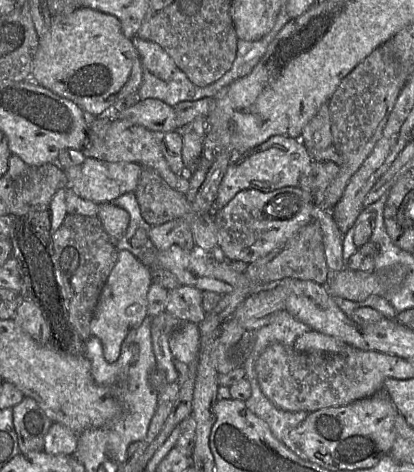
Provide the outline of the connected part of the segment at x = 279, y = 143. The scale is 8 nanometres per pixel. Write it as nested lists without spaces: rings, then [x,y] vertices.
[[[285,135],[272,136],[238,158],[233,158],[218,188],[213,210],[222,209],[242,190],[271,192],[285,187],[297,187],[313,162],[309,150],[300,139]]]

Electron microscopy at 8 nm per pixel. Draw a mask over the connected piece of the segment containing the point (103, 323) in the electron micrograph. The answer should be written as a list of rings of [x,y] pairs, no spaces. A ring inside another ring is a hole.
[[[127,250],[118,253],[117,262],[112,269],[99,297],[90,330],[103,345],[103,355],[109,363],[117,360],[120,347],[130,330],[141,325],[147,313],[147,294],[150,289],[153,271]]]

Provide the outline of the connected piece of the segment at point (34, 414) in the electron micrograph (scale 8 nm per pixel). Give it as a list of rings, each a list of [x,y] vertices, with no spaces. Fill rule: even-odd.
[[[24,396],[12,410],[20,453],[43,450],[44,437],[52,420],[31,397]]]

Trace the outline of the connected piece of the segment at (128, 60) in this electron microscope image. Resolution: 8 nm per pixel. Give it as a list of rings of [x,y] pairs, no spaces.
[[[89,7],[51,18],[50,29],[39,39],[33,59],[31,77],[39,85],[75,102],[88,117],[108,114],[117,101],[139,90],[143,80],[140,55],[131,39],[127,38],[117,17]]]

